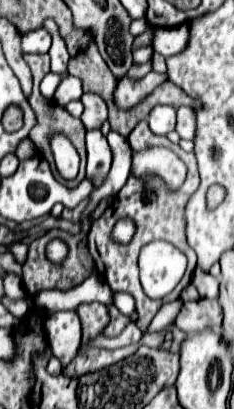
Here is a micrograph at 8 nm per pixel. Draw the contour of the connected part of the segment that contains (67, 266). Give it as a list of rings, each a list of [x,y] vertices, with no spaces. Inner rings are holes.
[[[51,229],[47,231],[43,237],[35,239],[31,245],[29,245],[29,253],[27,253],[27,259],[23,263],[23,285],[25,285],[25,291],[33,297],[37,295],[39,291],[45,291],[45,289],[61,289],[61,291],[67,291],[67,289],[73,289],[77,285],[81,285],[91,273],[95,273],[95,261],[89,253],[89,247],[87,247],[87,233],[77,233],[77,235],[71,235],[63,229]],[[51,239],[63,239],[67,245],[69,245],[69,257],[65,259],[63,265],[55,265],[51,263],[47,257],[45,257],[45,245],[51,241]]]

